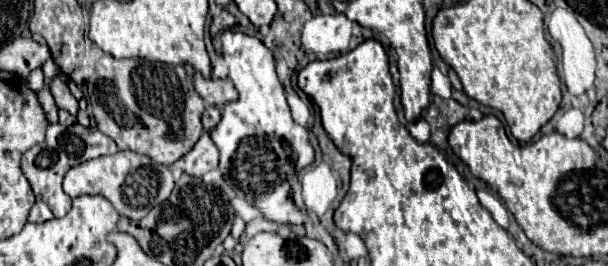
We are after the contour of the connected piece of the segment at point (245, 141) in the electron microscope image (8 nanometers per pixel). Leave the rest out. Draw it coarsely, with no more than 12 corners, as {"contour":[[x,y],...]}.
{"contour":[[221,42],[239,98],[209,132],[219,172],[267,220],[305,224],[291,178],[313,164],[275,58]]}

